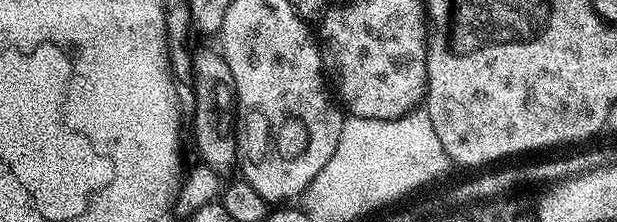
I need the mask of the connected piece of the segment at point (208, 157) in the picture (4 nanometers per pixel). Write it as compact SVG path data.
M197 49L193 58L195 78L190 85L190 91L196 97L196 107L192 110L192 134L196 137L199 161L210 167L215 174L227 176L232 165L237 165L238 162L233 134L236 89L234 76L230 76L230 64L226 64L223 54L212 50Z

